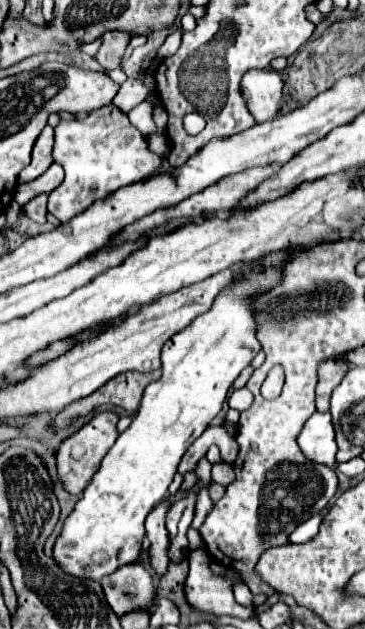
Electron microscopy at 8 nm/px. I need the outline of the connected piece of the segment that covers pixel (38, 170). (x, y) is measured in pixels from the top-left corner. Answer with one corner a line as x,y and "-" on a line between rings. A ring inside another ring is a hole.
46,126
34,144
32,162
18,176
18,184
30,182
48,170
48,166
52,164
52,144
54,144
54,130
52,126

